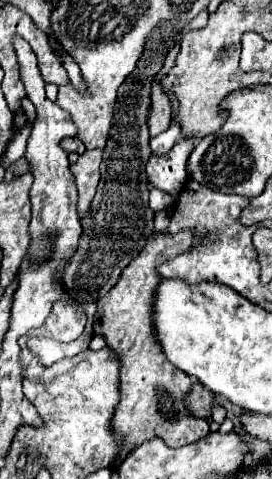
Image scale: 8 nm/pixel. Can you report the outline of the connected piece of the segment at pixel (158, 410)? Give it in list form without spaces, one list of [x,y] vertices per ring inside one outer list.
[[[181,230],[177,234],[151,234],[145,248],[141,250],[141,254],[123,270],[117,286],[113,286],[113,290],[109,290],[97,304],[99,310],[95,314],[95,334],[101,334],[107,338],[107,346],[113,348],[119,356],[121,356],[121,400],[115,408],[115,416],[113,416],[113,428],[119,436],[125,438],[121,452],[117,454],[117,462],[121,462],[133,448],[141,446],[141,442],[147,442],[153,436],[159,436],[165,440],[167,446],[171,448],[181,448],[187,444],[193,444],[201,438],[205,438],[209,434],[209,424],[207,420],[201,418],[189,418],[185,408],[183,408],[183,394],[185,390],[189,390],[191,386],[191,378],[183,372],[177,370],[177,366],[173,366],[167,356],[161,350],[161,344],[157,340],[157,332],[153,326],[153,304],[155,304],[155,296],[157,296],[157,286],[161,282],[161,274],[157,272],[157,268],[167,262],[173,260],[175,256],[187,252],[193,248],[193,240],[195,240],[195,230]]]

